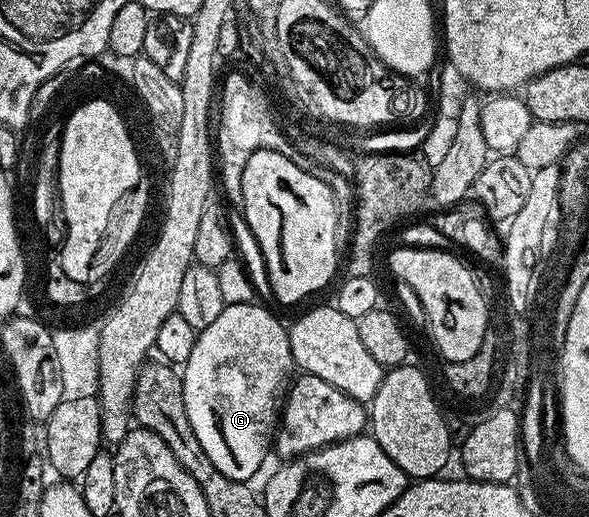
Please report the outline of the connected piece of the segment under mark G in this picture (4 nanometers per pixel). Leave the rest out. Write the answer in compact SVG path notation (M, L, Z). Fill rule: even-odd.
M253 302L225 306L210 326L199 329L194 350L190 350L190 358L182 366L186 414L190 414L190 426L194 426L198 442L202 442L202 450L206 450L210 462L214 462L226 478L245 482L251 481L251 476L263 466L268 452L270 456L294 372L288 328L258 305Z

